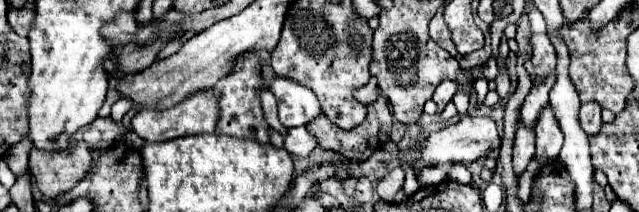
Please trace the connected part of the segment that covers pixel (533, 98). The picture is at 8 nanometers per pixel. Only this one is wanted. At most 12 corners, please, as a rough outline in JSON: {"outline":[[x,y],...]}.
{"outline":[[557,71],[533,83],[521,107],[521,121],[535,125],[549,103]]}

